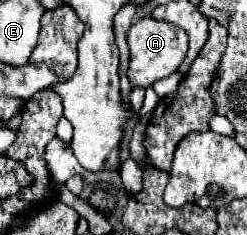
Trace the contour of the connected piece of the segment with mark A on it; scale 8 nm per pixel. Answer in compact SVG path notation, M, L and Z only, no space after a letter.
M146 16L140 18L136 24L132 24L128 32L128 46L130 46L128 78L132 86L150 88L156 80L162 80L180 68L188 52L188 34L176 24Z

